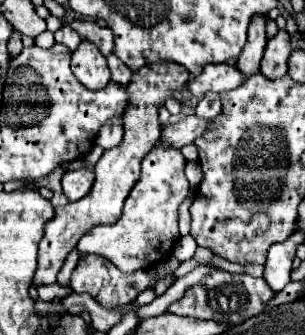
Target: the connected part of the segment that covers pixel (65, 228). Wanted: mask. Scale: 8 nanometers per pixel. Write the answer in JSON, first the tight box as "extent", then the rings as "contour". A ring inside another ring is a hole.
{"extent":[34,62,190,288],"contour":[[[154,62],[148,64],[132,74],[128,90],[128,106],[122,116],[124,120],[124,140],[106,150],[104,156],[98,160],[94,172],[96,180],[88,196],[80,198],[78,202],[70,202],[66,206],[56,208],[56,218],[46,224],[44,238],[40,240],[40,254],[38,254],[38,270],[34,276],[34,288],[44,284],[54,284],[56,274],[60,272],[66,256],[76,248],[78,240],[90,232],[98,224],[112,224],[120,218],[124,200],[128,198],[130,190],[134,188],[136,180],[140,178],[140,162],[142,158],[156,146],[160,138],[160,122],[158,122],[158,104],[164,104],[174,92],[182,90],[188,82],[190,72],[176,62]]]}

